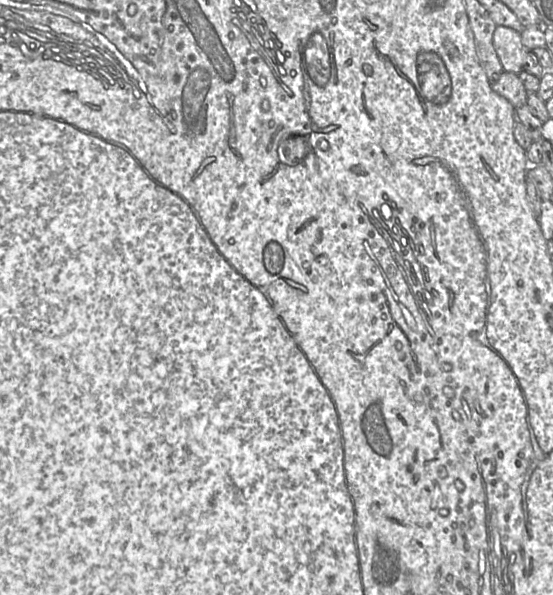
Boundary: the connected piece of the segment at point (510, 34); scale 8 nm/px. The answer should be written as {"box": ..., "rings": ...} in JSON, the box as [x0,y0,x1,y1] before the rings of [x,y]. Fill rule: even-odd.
{"box":[493,26,525,74],"rings":[[[498,26],[493,34],[493,46],[502,64],[503,71],[519,74],[523,71],[525,49],[520,31]]]}

